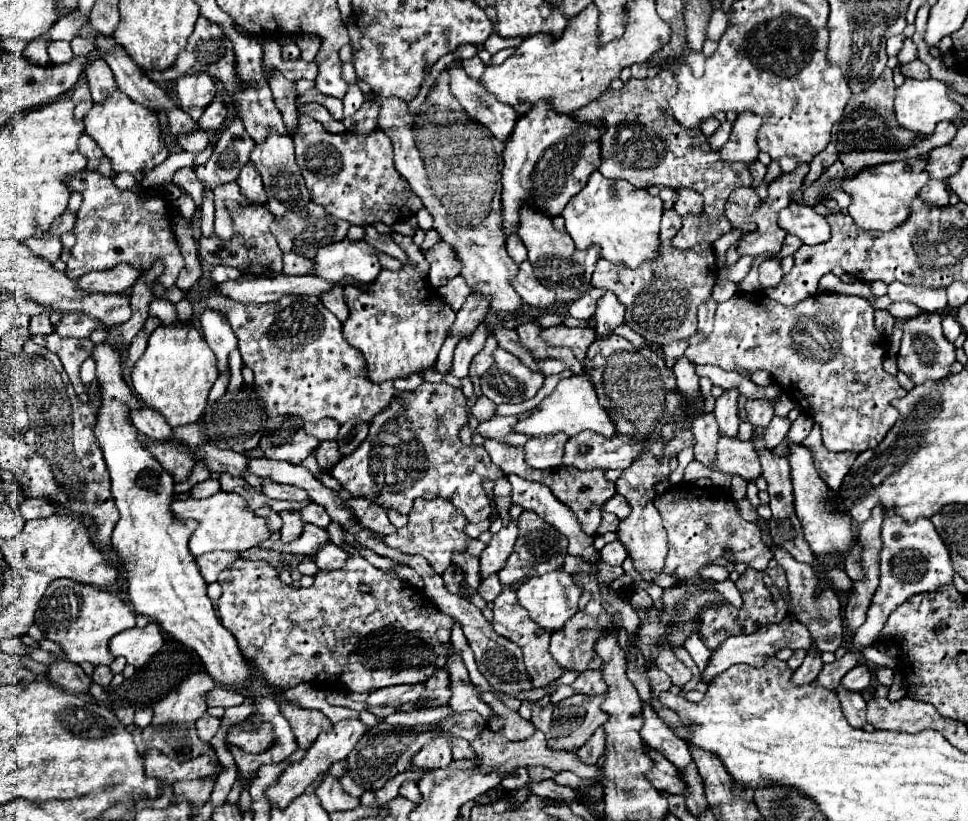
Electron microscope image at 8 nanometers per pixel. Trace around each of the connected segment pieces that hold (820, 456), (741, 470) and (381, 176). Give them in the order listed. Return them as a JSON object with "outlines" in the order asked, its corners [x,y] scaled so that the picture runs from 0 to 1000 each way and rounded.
{"outlines":[[[[841,515],[837,530],[829,537],[833,540],[833,544],[837,544],[837,549],[841,549],[841,564],[845,564],[845,574],[849,574],[849,583],[853,586],[853,591],[860,598],[866,598],[870,583],[874,581],[874,576],[878,574],[884,552],[860,552],[853,549],[853,544],[849,542],[849,532],[847,532],[847,518]]],[[[744,535],[740,542],[740,562],[731,566],[736,574],[764,579],[769,583],[785,581],[785,559],[775,537],[767,540],[762,535]]],[[[308,143],[308,152],[302,164],[306,177],[306,199],[320,233],[320,242],[333,250],[339,262],[366,274],[389,270],[405,274],[436,255],[434,240],[407,206],[407,196],[403,194],[403,169],[395,160],[386,160],[386,164],[380,164],[378,169],[366,162],[345,164],[324,145]]]]}

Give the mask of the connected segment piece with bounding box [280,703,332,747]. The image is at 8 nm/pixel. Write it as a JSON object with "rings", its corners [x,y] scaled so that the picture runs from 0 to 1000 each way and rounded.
{"rings":[[[289,856],[289,866],[300,878],[310,910],[320,910],[320,905],[329,898],[329,893],[339,890],[343,883],[331,866],[314,864],[302,856]]]}

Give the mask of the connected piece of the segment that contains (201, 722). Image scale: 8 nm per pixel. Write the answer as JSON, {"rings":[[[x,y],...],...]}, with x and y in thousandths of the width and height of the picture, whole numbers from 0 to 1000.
{"rings":[[[211,868],[211,871],[202,878],[205,898],[207,898],[209,903],[217,903],[217,900],[223,895],[225,886],[227,886],[227,876],[225,876],[225,873],[219,873],[219,871],[215,871],[215,868]]]}

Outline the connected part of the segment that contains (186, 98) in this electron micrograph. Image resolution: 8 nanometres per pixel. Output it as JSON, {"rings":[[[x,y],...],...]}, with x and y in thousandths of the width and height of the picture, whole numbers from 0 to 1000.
{"rings":[[[215,86],[190,91],[182,96],[182,113],[186,121],[186,130],[190,138],[194,138],[200,147],[207,145],[215,125],[223,116],[221,96],[217,94]]]}

